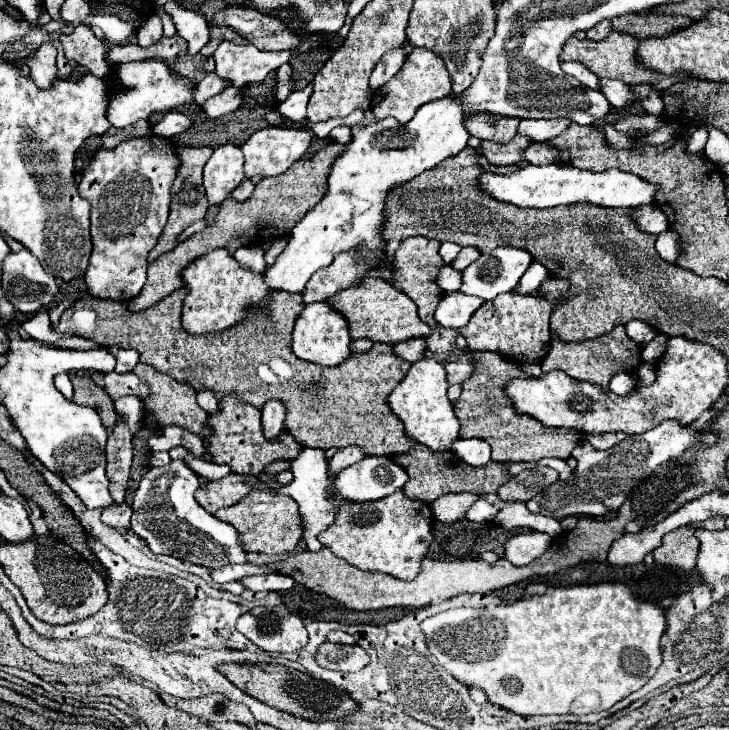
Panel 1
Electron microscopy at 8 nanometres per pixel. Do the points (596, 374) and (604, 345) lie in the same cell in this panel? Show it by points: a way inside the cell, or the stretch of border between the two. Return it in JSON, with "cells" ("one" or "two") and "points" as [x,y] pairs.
{"cells":"one","points":[[601,360]]}

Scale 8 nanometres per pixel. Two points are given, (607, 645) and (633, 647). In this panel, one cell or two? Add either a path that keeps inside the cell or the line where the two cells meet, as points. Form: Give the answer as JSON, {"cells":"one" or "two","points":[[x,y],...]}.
{"cells":"one","points":[[622,642]]}

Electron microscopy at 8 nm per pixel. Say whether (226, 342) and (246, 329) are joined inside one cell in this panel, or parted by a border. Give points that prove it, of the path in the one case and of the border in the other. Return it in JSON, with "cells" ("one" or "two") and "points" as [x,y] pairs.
{"cells":"one","points":[[235,337]]}

